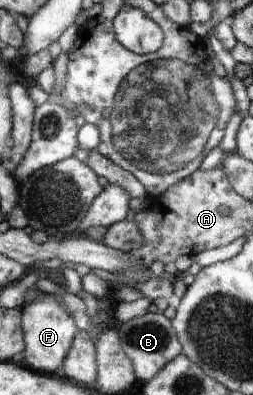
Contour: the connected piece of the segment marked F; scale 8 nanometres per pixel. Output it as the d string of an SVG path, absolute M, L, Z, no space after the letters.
M40 292L39 295L30 302L22 306L23 322L25 332L25 355L21 362L27 367L42 372L45 375L58 375L67 361L68 354L71 353L73 339L76 339L77 329L73 319L57 303L53 294Z

